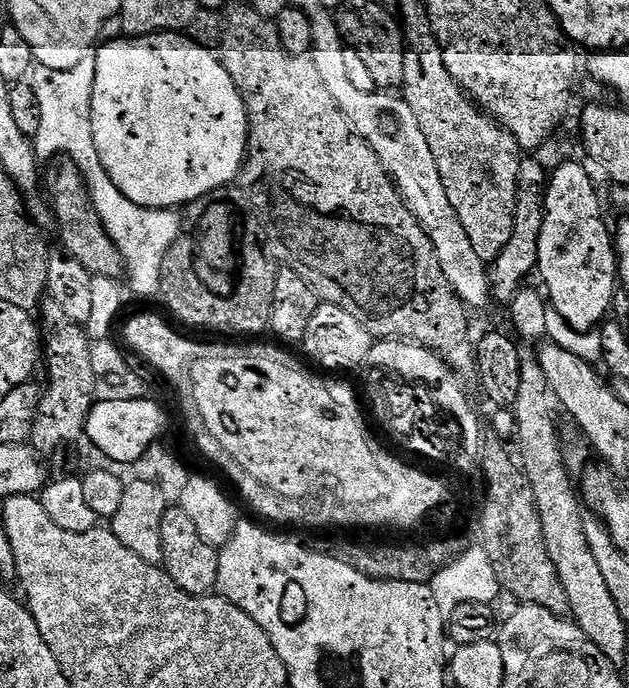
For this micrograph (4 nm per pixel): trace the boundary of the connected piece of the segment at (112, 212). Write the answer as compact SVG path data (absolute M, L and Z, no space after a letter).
M105 187L104 192L93 195L93 204L108 237L114 242L123 260L127 275L130 274L132 288L140 296L154 295L159 286L159 278L167 259L167 252L184 225L177 211L144 208L133 204L120 193L119 188Z

